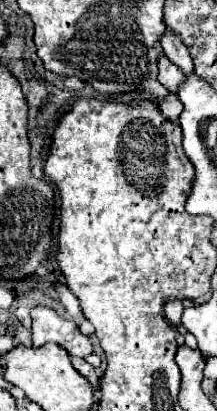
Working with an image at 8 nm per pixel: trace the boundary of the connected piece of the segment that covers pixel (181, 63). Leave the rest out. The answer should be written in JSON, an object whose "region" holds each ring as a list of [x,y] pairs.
{"region":[[[166,27],[160,43],[162,43],[162,49],[164,49],[166,57],[168,57],[172,63],[176,63],[176,65],[182,69],[182,73],[192,73],[192,71],[194,71],[194,65],[192,65],[192,59],[190,59],[190,55],[188,55],[186,45],[182,43],[182,39],[180,39],[170,27]]]}

